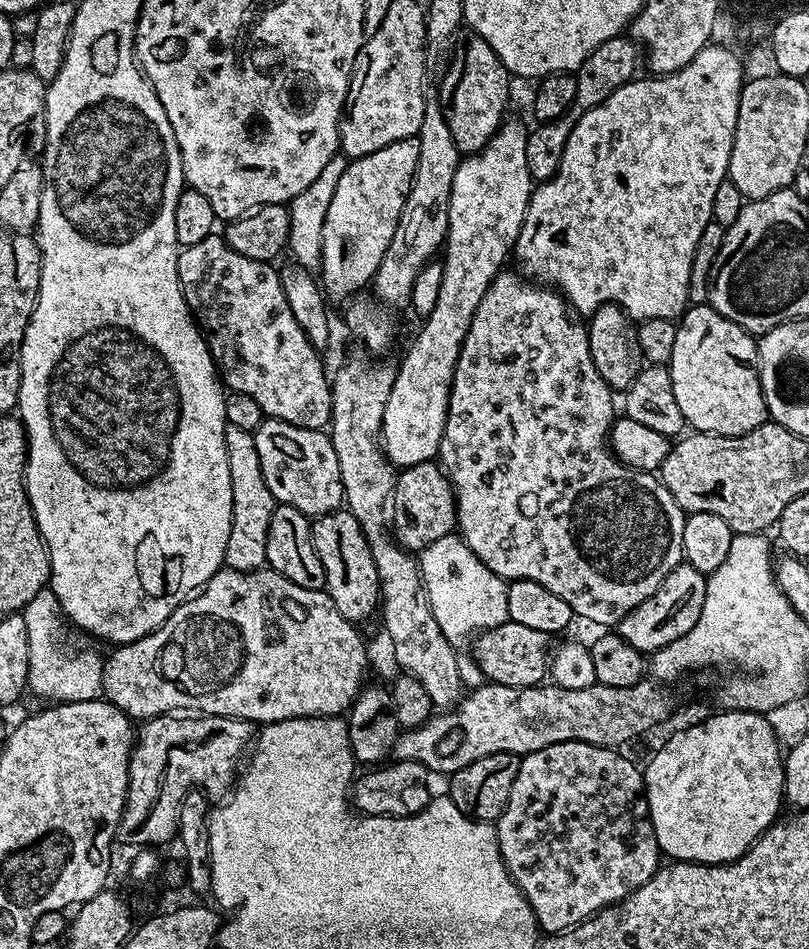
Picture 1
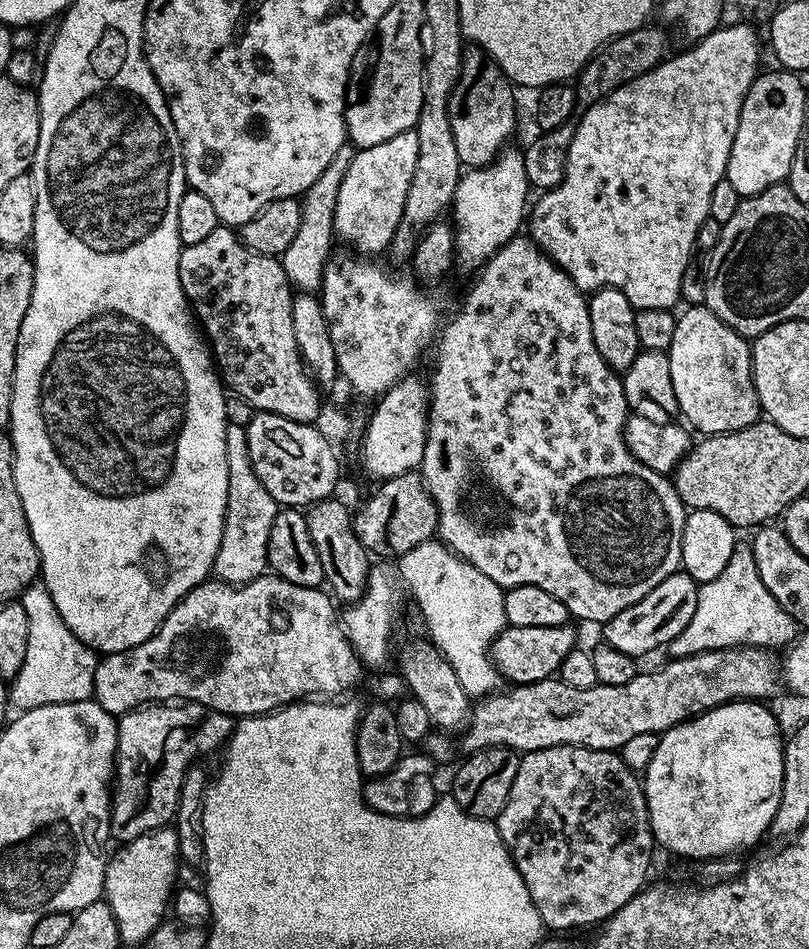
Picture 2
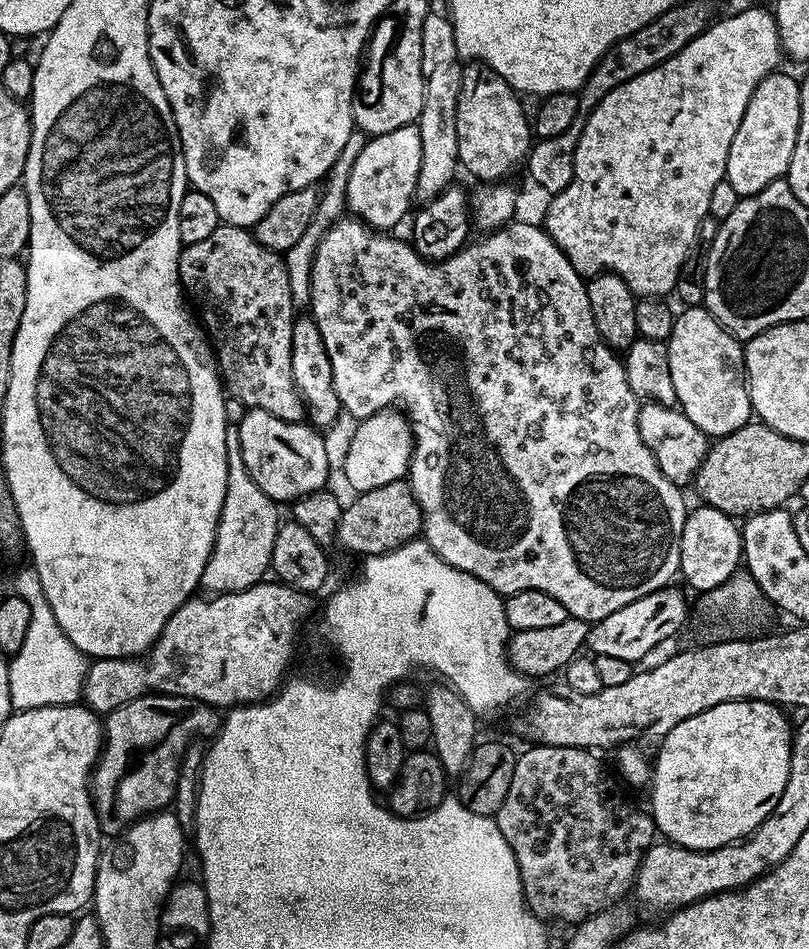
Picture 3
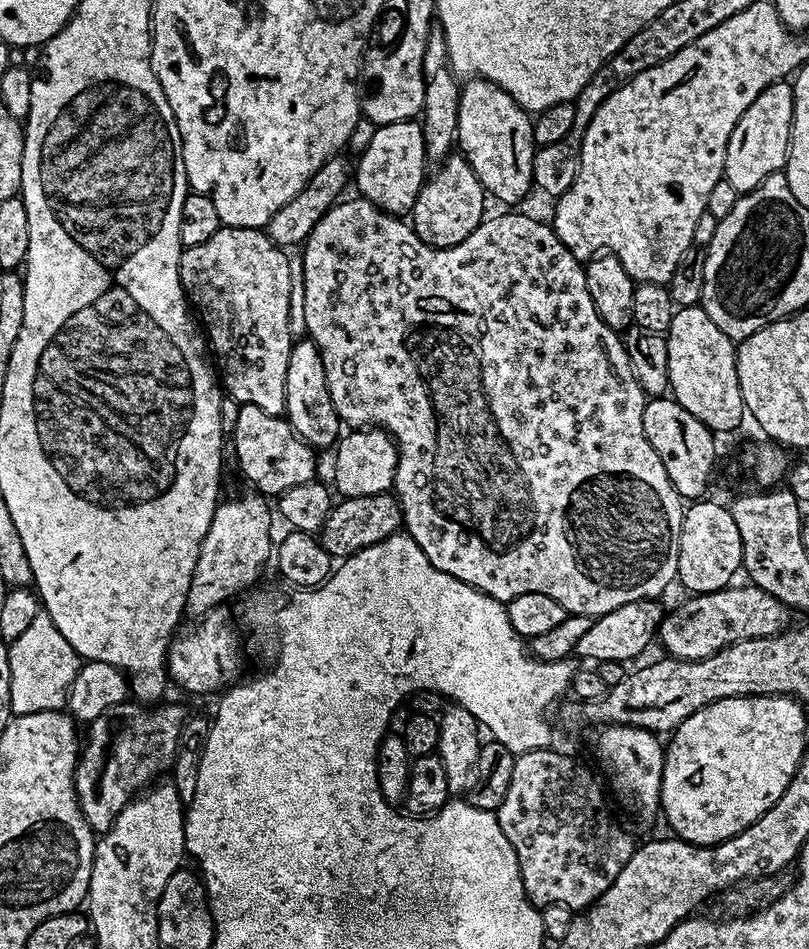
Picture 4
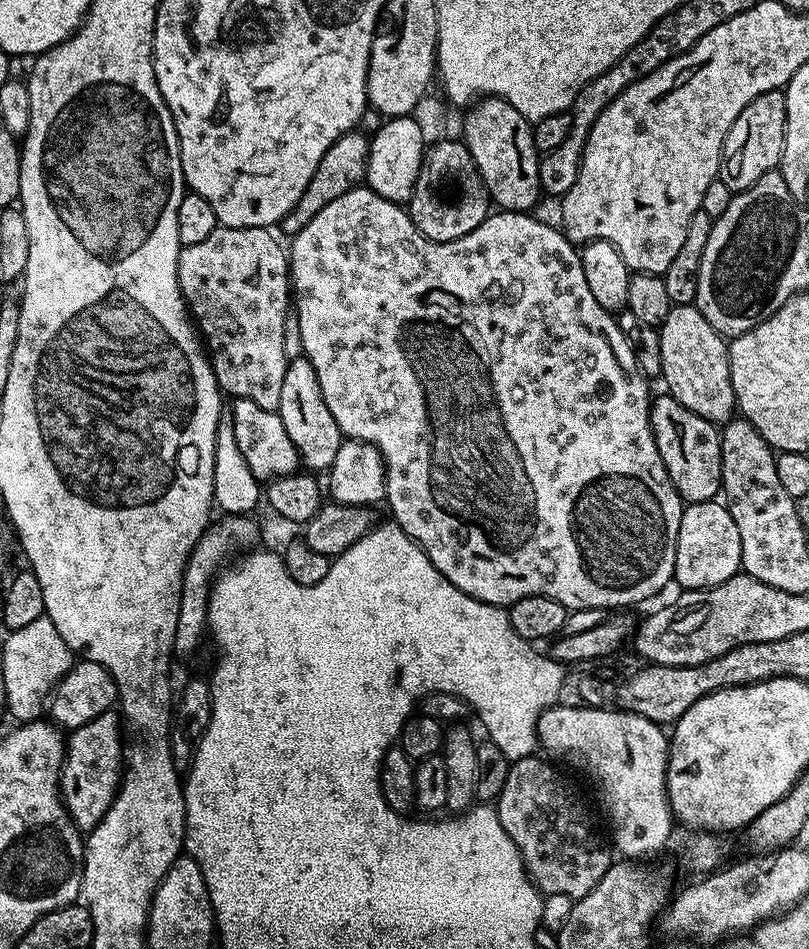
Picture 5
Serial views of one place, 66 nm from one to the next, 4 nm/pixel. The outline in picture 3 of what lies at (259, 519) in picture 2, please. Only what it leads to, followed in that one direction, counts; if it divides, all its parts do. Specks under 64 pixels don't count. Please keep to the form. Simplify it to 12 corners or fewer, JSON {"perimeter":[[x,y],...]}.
{"perimeter":[[226,432],[227,490],[201,578],[241,592],[271,569],[280,525]]}

